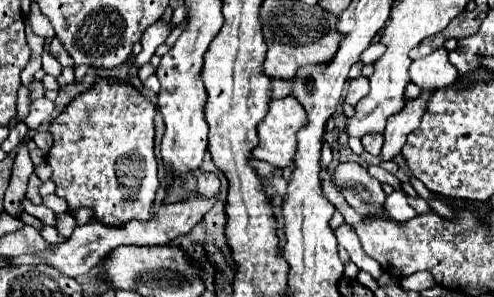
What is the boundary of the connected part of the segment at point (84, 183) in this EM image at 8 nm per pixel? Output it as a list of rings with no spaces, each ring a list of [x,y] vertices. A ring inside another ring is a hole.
[[[101,79],[51,121],[53,147],[47,153],[47,163],[53,167],[51,181],[57,185],[55,195],[69,205],[67,213],[87,207],[93,211],[93,219],[107,227],[119,227],[131,219],[151,219],[159,187],[153,155],[155,111],[153,103],[133,85]]]

